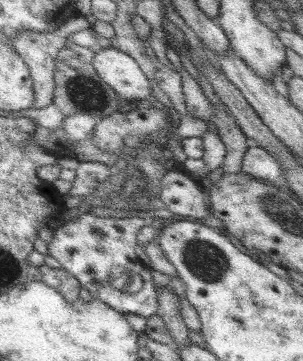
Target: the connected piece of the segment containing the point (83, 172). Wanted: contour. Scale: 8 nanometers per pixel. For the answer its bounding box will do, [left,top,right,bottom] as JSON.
[67,162,112,197]

